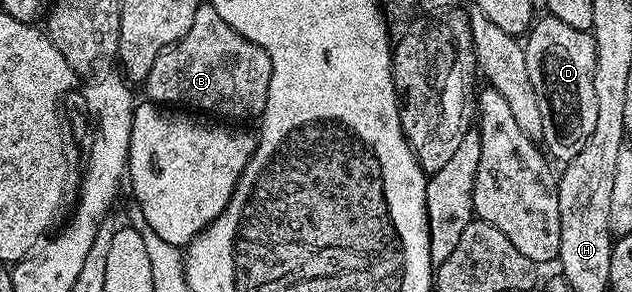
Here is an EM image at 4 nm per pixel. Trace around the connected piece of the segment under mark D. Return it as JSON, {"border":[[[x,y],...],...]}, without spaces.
{"border":[[[543,17],[527,32],[523,52],[533,89],[537,89],[537,101],[541,101],[541,143],[546,154],[552,160],[560,161],[577,157],[577,153],[585,149],[585,141],[589,141],[593,125],[597,125],[597,97],[593,93],[594,34]]]}

